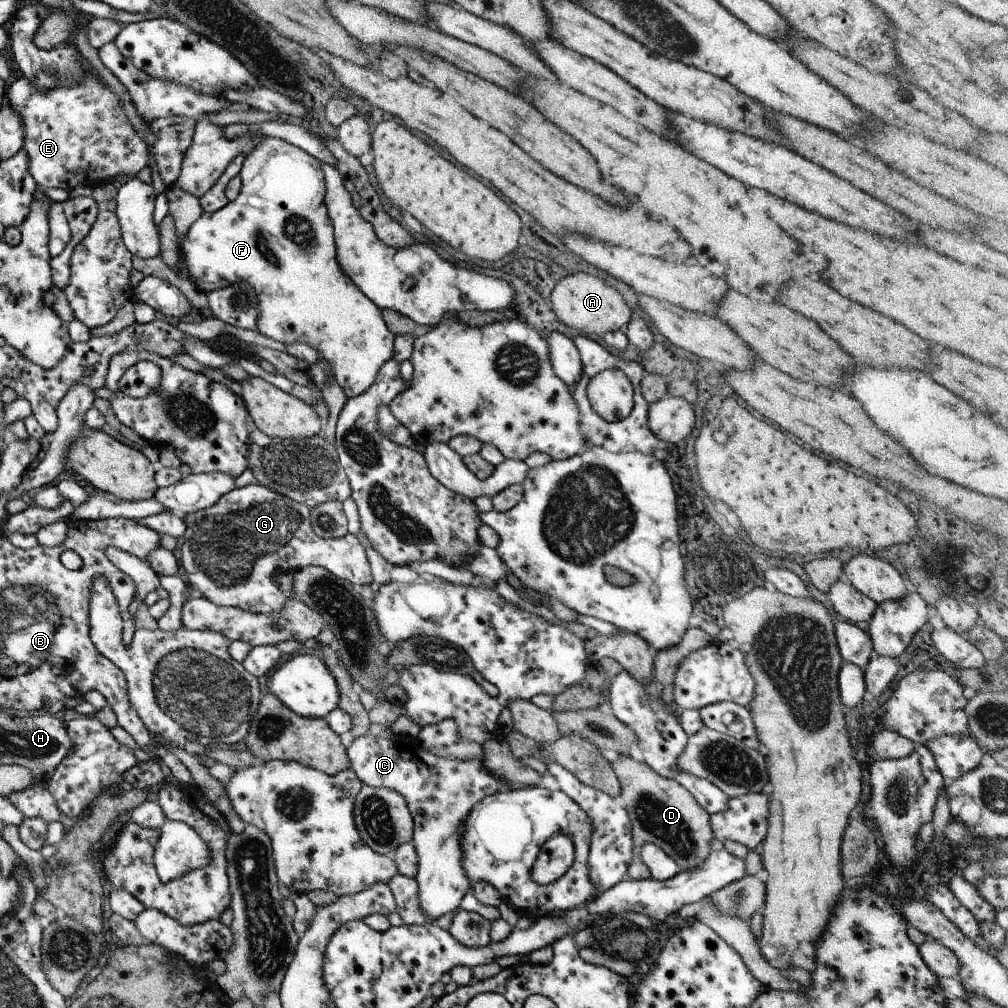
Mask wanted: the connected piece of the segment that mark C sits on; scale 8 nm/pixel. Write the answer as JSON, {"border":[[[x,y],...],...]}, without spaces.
{"border":[[[391,734],[387,738],[365,735],[354,738],[351,745],[346,748],[350,770],[362,782],[370,787],[385,787],[389,790],[402,794],[412,816],[413,830],[412,839],[409,841],[414,846],[416,852],[417,872],[413,877],[418,886],[418,903],[423,912],[434,922],[445,912],[455,912],[459,908],[461,897],[468,891],[468,876],[462,865],[462,850],[460,840],[464,832],[464,820],[480,800],[487,795],[507,790],[509,785],[505,785],[501,777],[493,776],[481,766],[478,758],[469,760],[459,760],[443,758],[427,751],[415,739],[405,735]]]}

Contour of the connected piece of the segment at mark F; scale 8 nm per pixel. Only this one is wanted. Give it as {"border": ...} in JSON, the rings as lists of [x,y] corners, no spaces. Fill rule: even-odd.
{"border":[[[263,137],[256,144],[256,147],[253,147],[252,151],[249,151],[244,156],[238,175],[241,185],[237,197],[215,212],[208,213],[202,211],[201,216],[193,221],[193,224],[189,226],[189,230],[185,233],[185,236],[182,236],[181,240],[179,240],[180,252],[189,274],[192,276],[192,283],[197,290],[201,290],[201,292],[206,294],[223,288],[235,282],[237,279],[243,279],[253,287],[257,295],[257,332],[263,334],[263,336],[277,340],[277,342],[282,342],[284,345],[293,343],[308,344],[311,348],[316,350],[319,358],[328,364],[333,378],[342,388],[346,397],[354,397],[365,392],[365,390],[373,384],[373,380],[375,380],[377,371],[381,368],[381,365],[392,357],[392,342],[394,341],[394,336],[385,326],[378,306],[374,305],[368,298],[365,298],[365,295],[351,282],[351,279],[338,265],[334,245],[334,234],[332,233],[330,218],[327,216],[324,203],[325,185],[321,162],[309,156],[303,149],[297,148],[284,140],[278,139],[277,137]]]}

